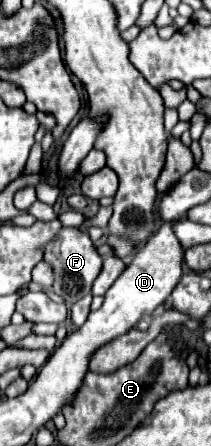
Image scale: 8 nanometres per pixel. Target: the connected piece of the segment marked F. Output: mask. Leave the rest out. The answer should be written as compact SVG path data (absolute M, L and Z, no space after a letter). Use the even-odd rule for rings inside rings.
M74 226L60 228L60 232L48 244L44 244L42 252L44 252L44 260L52 266L52 272L54 272L52 290L58 296L62 296L68 306L72 306L82 296L90 294L92 282L96 280L96 276L100 274L100 268L102 268L102 256L98 254L98 250L86 230L74 228Z

